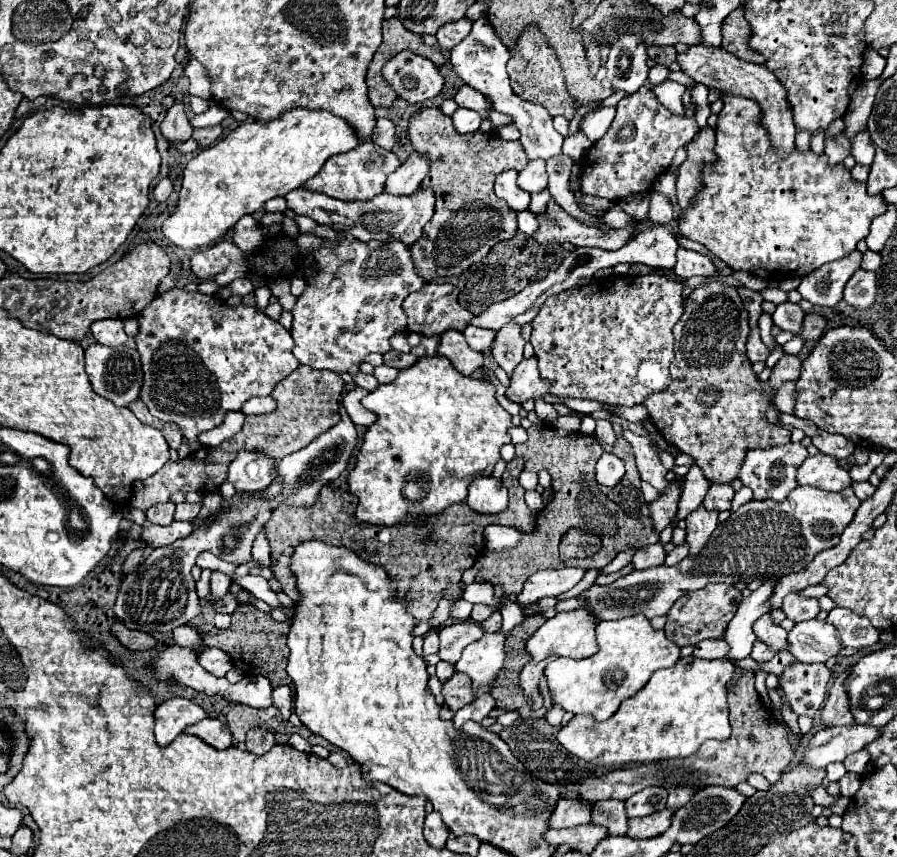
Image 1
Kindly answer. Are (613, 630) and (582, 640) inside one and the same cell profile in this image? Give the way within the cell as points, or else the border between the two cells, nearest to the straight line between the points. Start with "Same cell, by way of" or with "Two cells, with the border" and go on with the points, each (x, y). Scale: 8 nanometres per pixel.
Two cells, with the border (555, 657), (581, 660), (597, 653), (598, 645), (595, 629), (598, 622)

